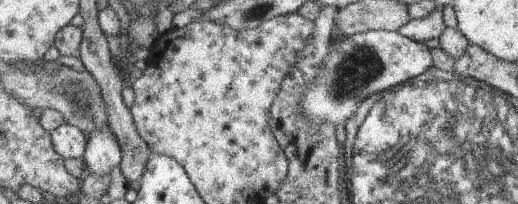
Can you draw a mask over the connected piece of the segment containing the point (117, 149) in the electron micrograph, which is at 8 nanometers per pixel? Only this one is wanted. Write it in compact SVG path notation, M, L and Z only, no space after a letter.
M110 126L89 133L84 159L91 173L105 176L121 165L122 158L121 143Z

